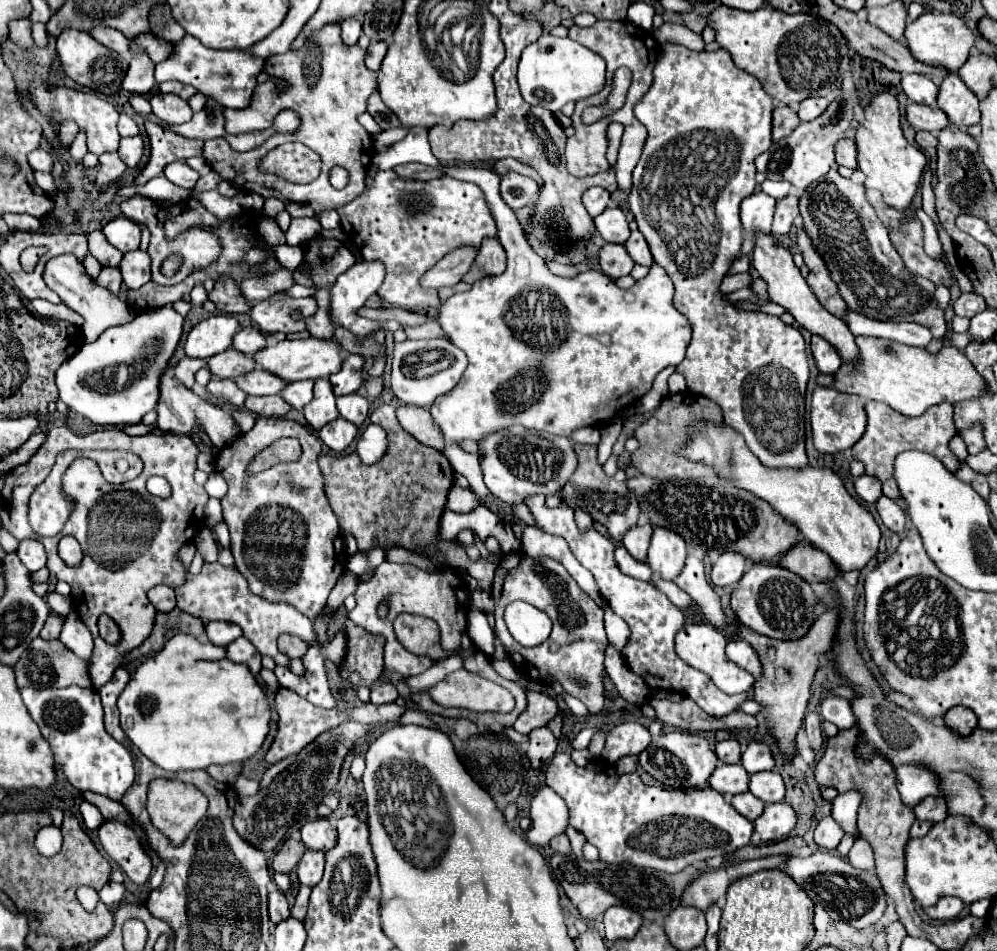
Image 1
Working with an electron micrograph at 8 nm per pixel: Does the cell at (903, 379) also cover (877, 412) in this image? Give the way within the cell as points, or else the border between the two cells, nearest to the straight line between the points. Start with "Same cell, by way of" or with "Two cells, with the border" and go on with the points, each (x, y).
Two cells, with the border (866, 402), (878, 401), (886, 403), (895, 411), (907, 417), (918, 417), (927, 411), (929, 407), (939, 405), (939, 403), (947, 402), (954, 404)

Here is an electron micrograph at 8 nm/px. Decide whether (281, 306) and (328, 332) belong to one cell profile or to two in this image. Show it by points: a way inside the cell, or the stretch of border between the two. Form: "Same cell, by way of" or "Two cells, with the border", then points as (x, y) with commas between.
Two cells, with the border (306, 329), (306, 323), (304, 322), (304, 320), (306, 318), (312, 317), (318, 310), (316, 299), (314, 299), (313, 296)

